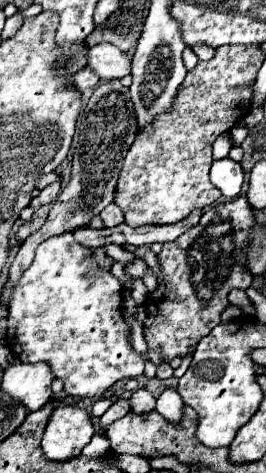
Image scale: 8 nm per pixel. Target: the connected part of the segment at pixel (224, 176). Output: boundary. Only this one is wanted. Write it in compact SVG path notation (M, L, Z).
M233 159L213 161L211 165L211 183L229 199L235 199L243 185L243 169Z

